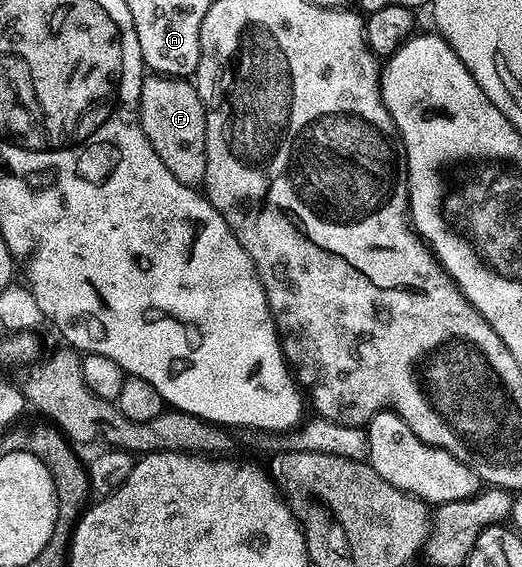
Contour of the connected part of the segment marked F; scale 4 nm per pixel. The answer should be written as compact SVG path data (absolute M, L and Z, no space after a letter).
M149 74L141 81L141 111L139 119L143 134L155 146L155 154L179 178L190 186L201 186L207 174L207 126L205 107L200 91L185 78L166 78Z

